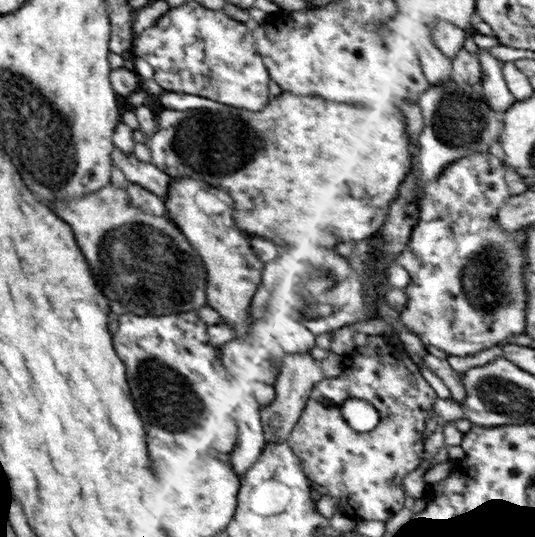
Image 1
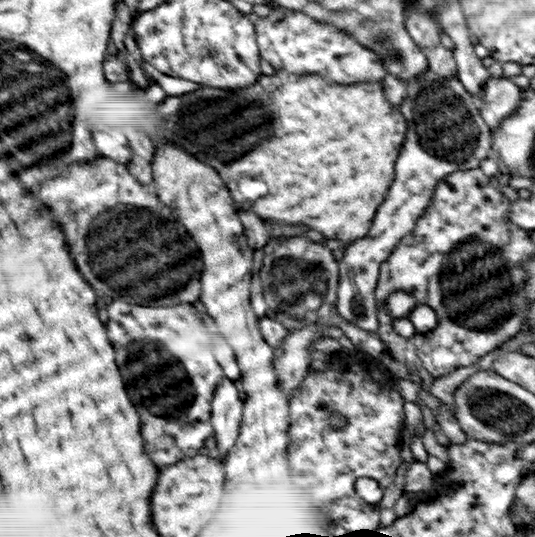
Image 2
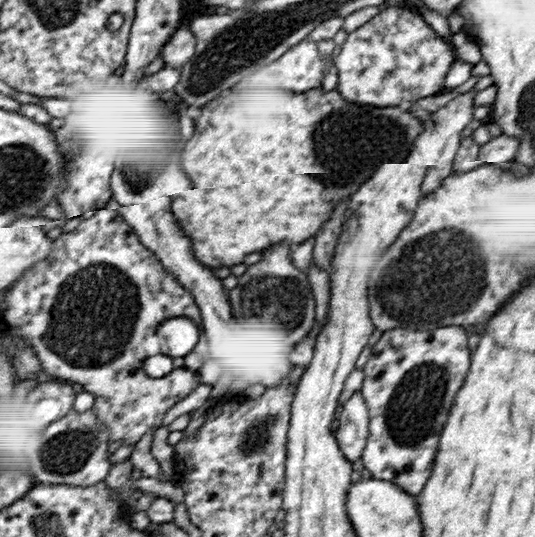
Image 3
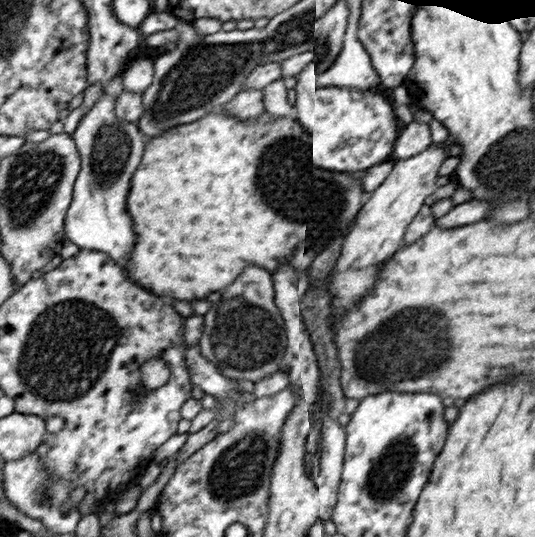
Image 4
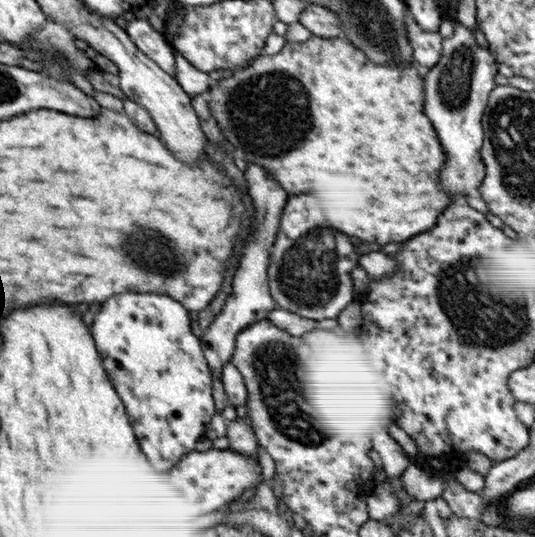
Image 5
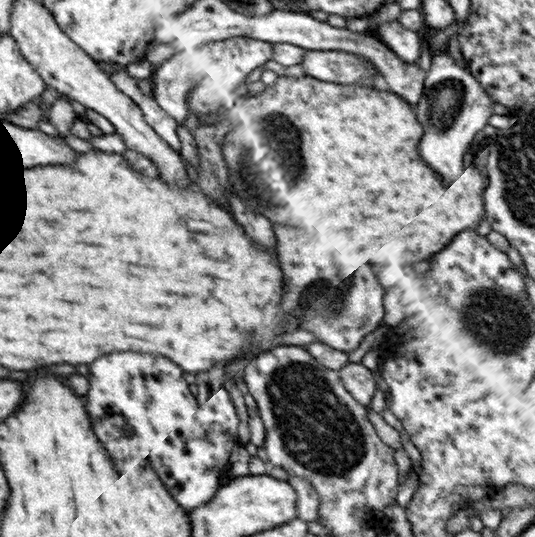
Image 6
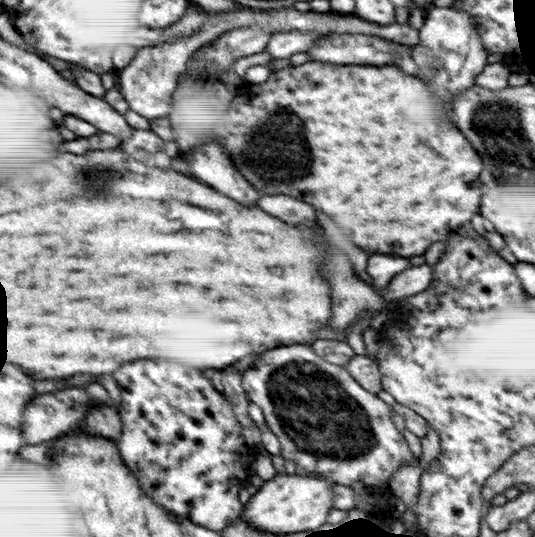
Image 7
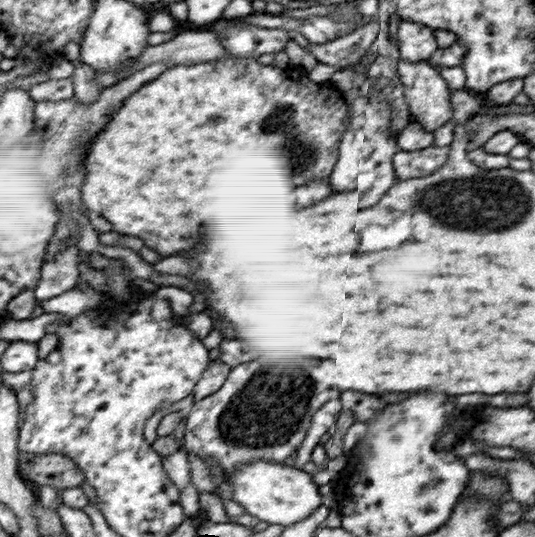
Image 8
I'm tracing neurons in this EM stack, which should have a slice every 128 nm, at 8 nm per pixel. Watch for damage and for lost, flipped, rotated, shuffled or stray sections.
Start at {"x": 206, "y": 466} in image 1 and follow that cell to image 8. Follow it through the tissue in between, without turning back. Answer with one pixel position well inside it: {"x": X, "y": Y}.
{"x": 275, "y": 494}

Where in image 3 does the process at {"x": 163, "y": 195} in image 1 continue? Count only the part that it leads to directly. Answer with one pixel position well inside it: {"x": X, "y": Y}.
{"x": 499, "y": 150}

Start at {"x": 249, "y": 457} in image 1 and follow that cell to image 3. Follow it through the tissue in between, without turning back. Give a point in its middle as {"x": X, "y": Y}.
{"x": 351, "y": 435}

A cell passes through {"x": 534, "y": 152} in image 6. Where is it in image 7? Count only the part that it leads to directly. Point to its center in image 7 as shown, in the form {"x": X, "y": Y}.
{"x": 524, "y": 176}

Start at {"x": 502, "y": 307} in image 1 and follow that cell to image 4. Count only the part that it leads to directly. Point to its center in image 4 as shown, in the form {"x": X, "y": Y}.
{"x": 64, "y": 346}

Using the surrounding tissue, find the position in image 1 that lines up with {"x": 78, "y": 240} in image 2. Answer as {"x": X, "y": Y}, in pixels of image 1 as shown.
{"x": 86, "y": 257}

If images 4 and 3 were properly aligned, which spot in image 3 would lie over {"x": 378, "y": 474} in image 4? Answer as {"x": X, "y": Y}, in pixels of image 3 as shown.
{"x": 402, "y": 408}

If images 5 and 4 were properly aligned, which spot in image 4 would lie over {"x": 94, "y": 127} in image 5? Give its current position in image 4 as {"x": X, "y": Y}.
{"x": 464, "y": 230}

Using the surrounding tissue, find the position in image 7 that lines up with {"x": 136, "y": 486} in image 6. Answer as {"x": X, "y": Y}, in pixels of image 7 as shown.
{"x": 157, "y": 511}

